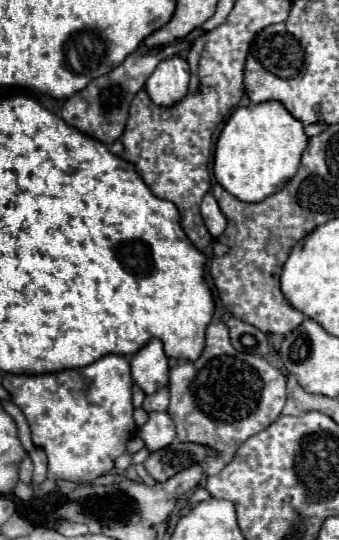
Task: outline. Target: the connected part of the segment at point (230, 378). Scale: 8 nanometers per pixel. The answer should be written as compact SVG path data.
M223 322L209 324L207 328L207 342L203 354L195 362L179 362L175 368L169 372L169 392L171 392L171 404L169 404L169 416L175 424L177 438L181 442L197 442L197 444L207 444L213 446L221 456L217 458L207 458L207 474L219 474L233 458L237 448L253 434L265 430L271 426L277 418L279 412L285 406L285 376L273 368L265 358L255 356L255 354L245 354L237 352L231 346L229 340L229 328Z

